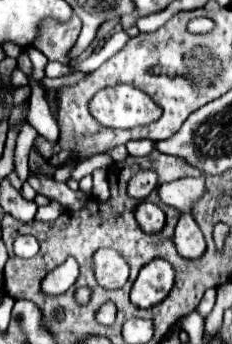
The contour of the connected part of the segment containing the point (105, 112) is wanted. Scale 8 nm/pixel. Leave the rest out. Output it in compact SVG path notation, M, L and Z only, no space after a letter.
M119 83L105 87L89 101L91 115L105 127L131 129L159 119L161 107L133 85Z

